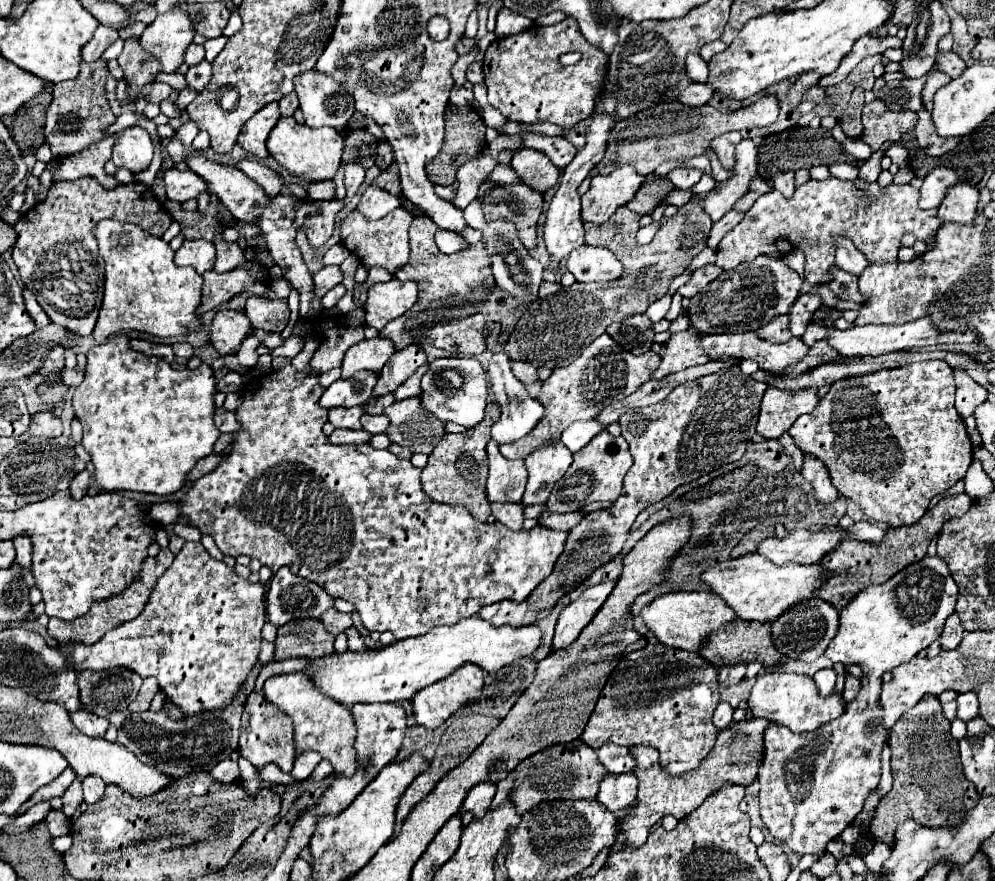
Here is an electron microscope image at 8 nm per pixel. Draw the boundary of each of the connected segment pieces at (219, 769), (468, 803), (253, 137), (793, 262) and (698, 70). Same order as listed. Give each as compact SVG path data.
M237 754L227 756L225 760L221 760L219 764L215 764L209 772L215 780L219 782L235 782L239 780L239 768L237 768Z
M477 784L475 788L469 790L467 798L463 800L463 806L461 806L461 812L471 812L473 818L483 818L493 796L497 792L497 786L495 784Z
M277 104L263 106L259 112L255 112L255 116L247 120L247 124L243 126L243 132L239 134L237 144L245 152L257 156L259 160L265 160L269 156L265 140L273 130L273 126L277 124L277 120L279 120L279 106Z
M794 249L792 252L787 254L783 261L792 269L795 270L801 279L805 281L804 266L805 266L805 256L803 252L799 249Z
M699 52L689 53L686 58L687 75L695 82L706 83L709 76L709 68L706 64Z

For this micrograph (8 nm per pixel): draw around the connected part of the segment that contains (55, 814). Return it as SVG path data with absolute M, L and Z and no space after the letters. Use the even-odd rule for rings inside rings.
M51 810L45 822L47 822L47 828L49 828L51 836L67 834L69 832L69 826L71 826L71 820L63 812L59 812L59 810Z

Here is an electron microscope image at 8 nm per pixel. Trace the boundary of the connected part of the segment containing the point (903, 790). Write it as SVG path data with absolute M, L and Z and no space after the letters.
M933 694L923 696L917 706L907 710L889 730L893 788L879 802L867 828L871 840L885 842L891 848L897 826L907 818L913 818L921 826L955 826L963 820L965 812L979 802L979 792L963 776L959 746L949 730L951 724L945 720L941 702Z

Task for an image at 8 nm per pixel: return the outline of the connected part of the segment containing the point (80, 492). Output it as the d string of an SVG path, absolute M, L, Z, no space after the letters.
M87 470L81 472L81 474L77 474L77 476L71 480L71 484L69 484L71 498L73 498L73 500L81 500L81 498L87 494L87 490L89 490L89 482L91 482L91 474L89 474Z

